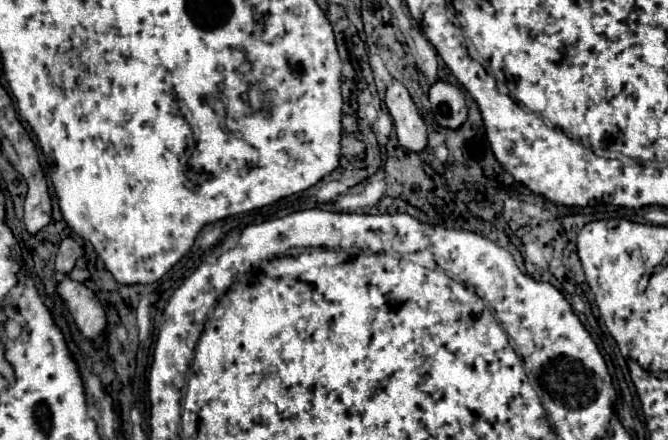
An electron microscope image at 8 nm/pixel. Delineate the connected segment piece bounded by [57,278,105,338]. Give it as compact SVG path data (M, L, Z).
M63 278L57 290L67 302L67 308L73 314L81 334L85 338L101 338L105 328L105 310L99 304L95 292L69 278Z

